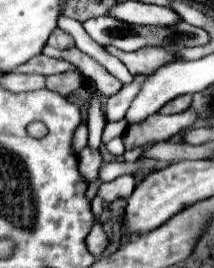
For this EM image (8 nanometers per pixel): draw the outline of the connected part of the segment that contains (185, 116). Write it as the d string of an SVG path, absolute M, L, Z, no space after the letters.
M192 110L164 116L164 114L152 114L148 122L140 122L136 126L128 126L122 140L126 150L134 150L140 146L146 146L150 142L164 142L170 140L174 134L184 130L186 126L196 122L196 114Z

